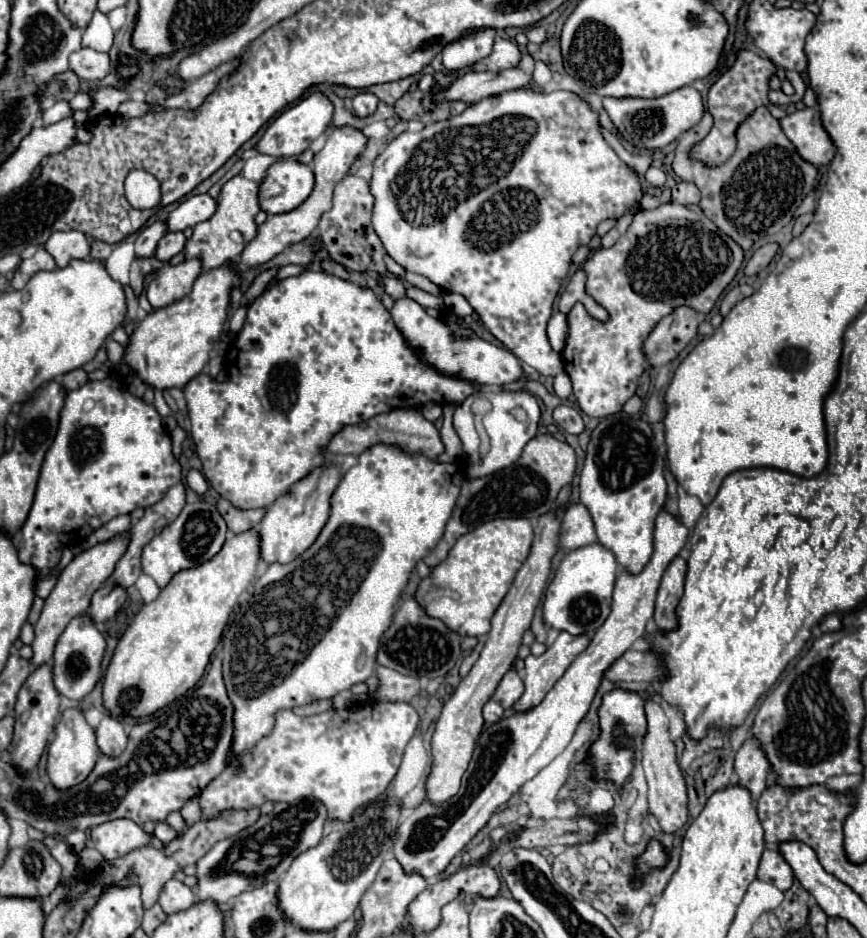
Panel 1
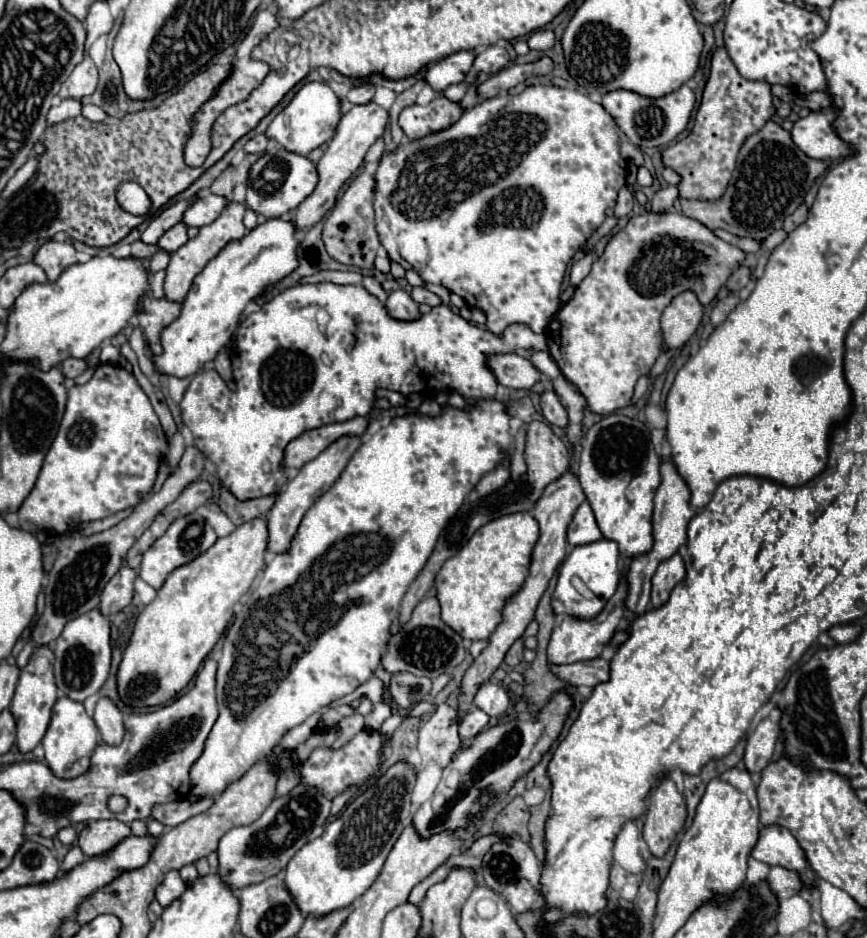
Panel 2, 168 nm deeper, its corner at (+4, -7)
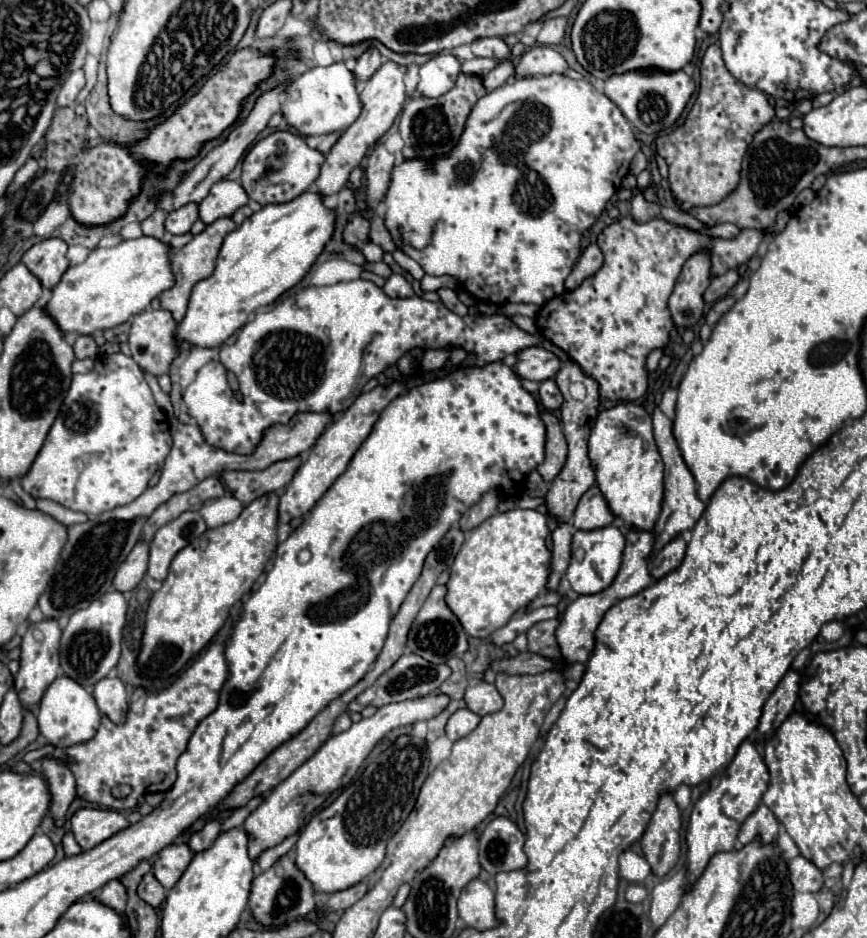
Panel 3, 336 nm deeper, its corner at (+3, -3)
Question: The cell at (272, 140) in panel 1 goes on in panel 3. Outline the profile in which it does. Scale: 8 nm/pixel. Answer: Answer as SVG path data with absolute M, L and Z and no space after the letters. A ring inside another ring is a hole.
M336 62L328 68L316 66L296 78L286 90L286 102L282 114L286 122L296 128L302 136L322 136L332 132L344 132L360 116L360 100L356 92L354 74L342 64Z

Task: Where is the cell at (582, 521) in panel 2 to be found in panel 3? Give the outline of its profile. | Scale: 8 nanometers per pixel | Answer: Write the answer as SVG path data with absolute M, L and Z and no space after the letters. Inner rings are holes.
M592 486L578 502L578 508L574 512L572 524L578 530L598 530L604 526L610 526L614 520L606 500L602 498L598 486Z

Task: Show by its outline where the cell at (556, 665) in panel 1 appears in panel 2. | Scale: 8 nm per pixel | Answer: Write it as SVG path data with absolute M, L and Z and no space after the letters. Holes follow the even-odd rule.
M623 556L623 562L625 562L625 566L623 566L623 576L621 576L619 588L609 598L607 606L599 612L599 616L589 618L589 620L565 616L563 622L557 628L553 628L553 634L551 634L551 640L549 640L549 648L547 648L547 660L549 662L553 662L553 664L573 664L573 662L579 662L579 660L593 660L593 658L601 656L605 646L611 642L615 630L621 626L623 614L625 614L625 598L627 598L627 592L629 592L629 586L627 586L627 580L625 580L625 572L627 572L627 566L631 564L631 558Z

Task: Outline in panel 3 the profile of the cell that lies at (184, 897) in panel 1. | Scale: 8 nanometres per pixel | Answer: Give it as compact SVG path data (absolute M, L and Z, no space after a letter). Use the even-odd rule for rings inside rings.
M176 842L166 846L158 858L154 860L154 876L164 888L174 888L174 884L180 880L184 870L188 868L192 860L192 850L188 844Z

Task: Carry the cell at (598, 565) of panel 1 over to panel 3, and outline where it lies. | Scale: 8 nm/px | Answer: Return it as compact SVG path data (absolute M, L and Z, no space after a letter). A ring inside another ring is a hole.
M606 526L600 530L578 530L572 538L572 558L570 566L566 570L566 578L572 586L572 590L580 596L590 596L606 590L620 568L622 562L622 552L624 552L624 534L616 526Z

